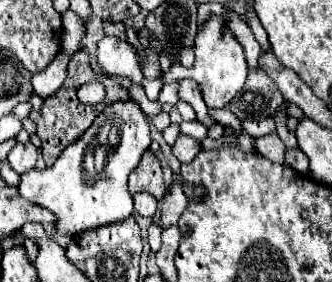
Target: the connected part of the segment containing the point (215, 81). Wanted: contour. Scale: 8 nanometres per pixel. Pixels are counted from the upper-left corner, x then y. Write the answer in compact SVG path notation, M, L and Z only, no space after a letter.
M212 16L206 24L204 30L198 32L196 40L194 40L194 66L192 68L184 68L184 66L172 66L168 70L168 74L172 74L174 78L192 78L202 92L202 98L206 102L208 108L226 108L230 104L230 100L242 90L246 76L248 76L248 66L246 66L246 58L242 52L242 46L238 44L238 40L222 28L222 16Z

